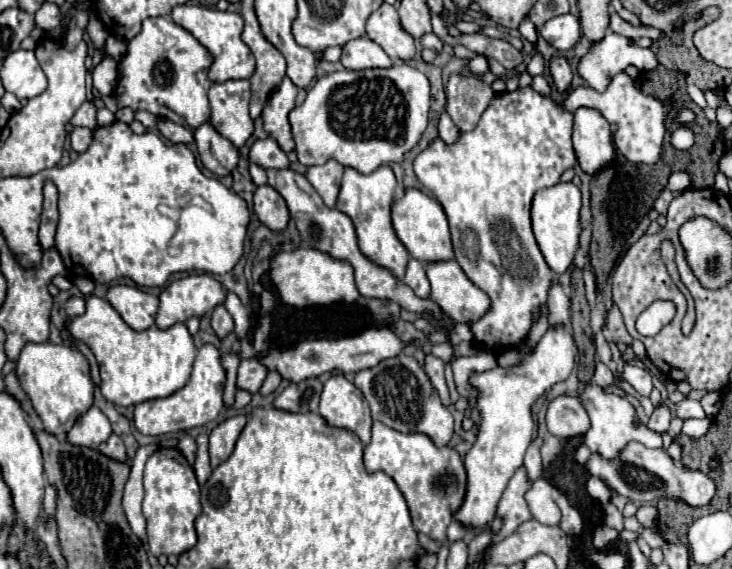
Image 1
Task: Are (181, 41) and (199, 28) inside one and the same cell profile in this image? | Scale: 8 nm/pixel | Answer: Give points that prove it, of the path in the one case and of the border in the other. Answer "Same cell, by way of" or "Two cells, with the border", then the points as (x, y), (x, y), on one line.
Two cells, with the border (171, 17), (178, 26), (190, 32), (212, 54), (213, 64), (208, 72), (208, 78), (211, 80), (211, 83)

